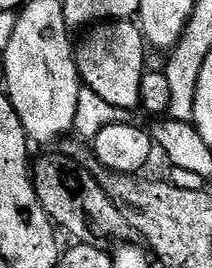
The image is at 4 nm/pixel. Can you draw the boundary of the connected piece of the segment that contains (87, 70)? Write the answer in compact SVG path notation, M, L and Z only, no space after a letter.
M132 19L98 23L84 33L85 41L75 48L81 83L113 108L141 108L141 80L145 77L145 35Z

